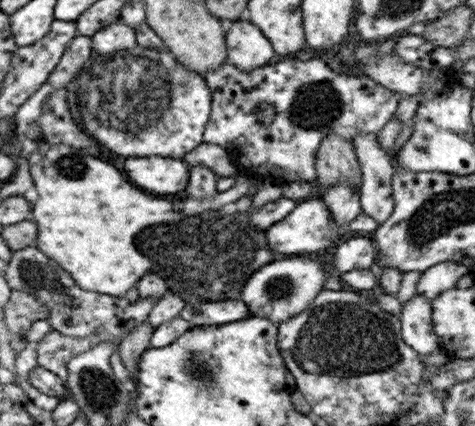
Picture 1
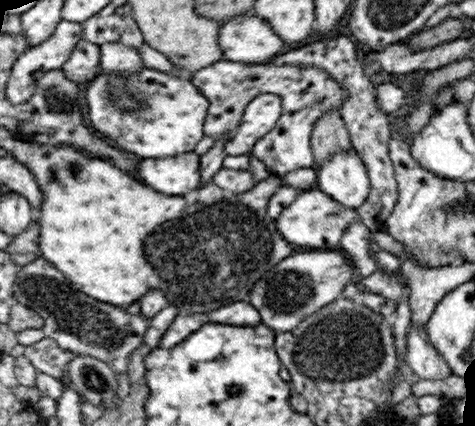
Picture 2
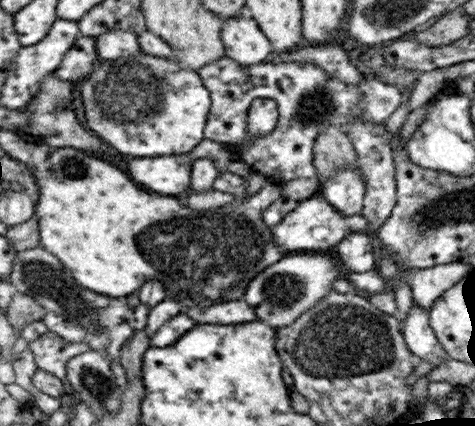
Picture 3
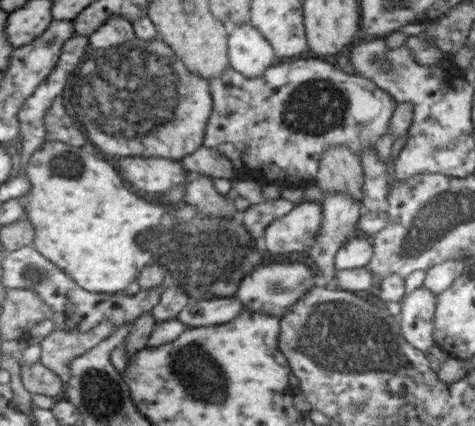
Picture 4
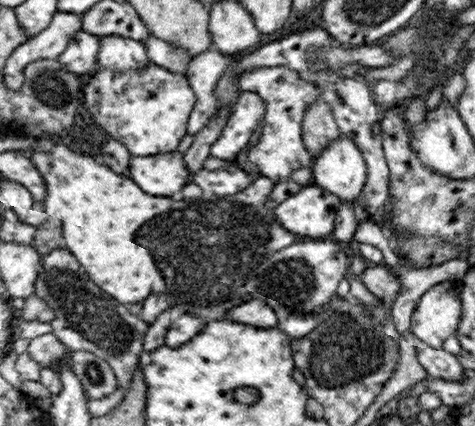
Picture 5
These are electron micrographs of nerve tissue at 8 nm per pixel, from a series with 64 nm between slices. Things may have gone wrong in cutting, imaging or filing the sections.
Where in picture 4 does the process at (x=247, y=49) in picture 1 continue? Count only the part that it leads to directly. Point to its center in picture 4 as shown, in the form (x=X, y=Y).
(x=250, y=54)

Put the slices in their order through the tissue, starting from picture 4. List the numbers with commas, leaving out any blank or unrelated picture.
4, 1, 3, 2, 5

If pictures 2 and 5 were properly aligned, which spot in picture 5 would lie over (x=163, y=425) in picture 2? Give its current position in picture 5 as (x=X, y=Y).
(x=165, y=424)

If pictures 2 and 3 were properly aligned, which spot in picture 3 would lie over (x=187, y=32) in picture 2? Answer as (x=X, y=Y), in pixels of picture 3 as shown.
(x=193, y=22)

